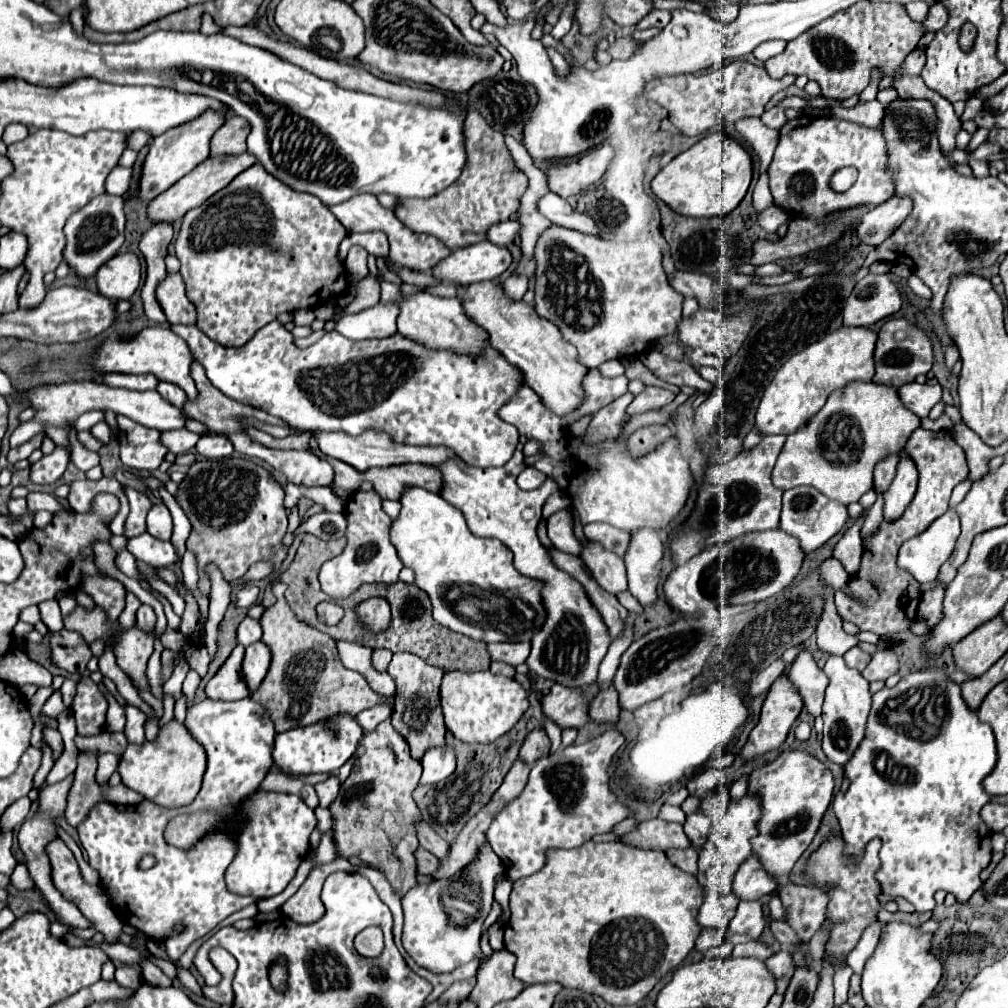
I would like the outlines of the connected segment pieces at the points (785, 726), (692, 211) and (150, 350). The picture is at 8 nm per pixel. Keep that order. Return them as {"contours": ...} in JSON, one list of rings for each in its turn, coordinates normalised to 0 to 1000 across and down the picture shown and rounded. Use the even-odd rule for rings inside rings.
{"contours":[[[[775,669],[775,671],[767,677],[767,681],[763,683],[761,692],[759,692],[757,702],[755,702],[755,712],[753,712],[751,720],[745,724],[741,738],[739,738],[739,740],[735,742],[735,746],[733,746],[735,754],[737,754],[737,756],[743,756],[743,754],[747,754],[747,752],[753,752],[753,750],[757,750],[757,748],[773,742],[773,740],[779,736],[785,720],[787,720],[789,714],[793,712],[795,702],[797,702],[795,690],[789,687],[789,683],[787,683],[787,679],[783,677],[783,673],[781,673],[779,669]]],[[[707,131],[688,143],[684,149],[668,157],[646,181],[648,192],[658,198],[668,210],[684,216],[721,214],[733,204],[745,183],[745,155],[727,137],[717,131]]],[[[152,323],[144,325],[130,337],[118,337],[116,333],[110,333],[104,337],[98,353],[92,357],[92,361],[102,369],[126,369],[126,371],[154,371],[162,379],[176,381],[184,387],[188,397],[193,397],[197,393],[193,385],[193,377],[189,375],[189,361],[193,359],[191,349],[188,347],[186,339],[176,333],[170,325],[164,323]]]]}

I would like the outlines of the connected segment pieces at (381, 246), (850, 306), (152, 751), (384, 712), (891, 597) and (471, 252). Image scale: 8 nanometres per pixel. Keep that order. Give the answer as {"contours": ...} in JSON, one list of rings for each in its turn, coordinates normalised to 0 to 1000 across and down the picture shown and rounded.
{"contours":[[[[366,230],[366,232],[344,232],[344,236],[338,240],[336,244],[336,258],[340,260],[344,249],[350,244],[350,242],[356,242],[360,244],[366,252],[370,254],[384,254],[386,252],[386,240],[384,240],[384,234],[380,230]]],[[[860,272],[848,282],[840,302],[836,306],[836,323],[860,325],[894,306],[894,294],[890,284],[878,274]]],[[[173,712],[158,723],[156,732],[144,734],[142,738],[128,738],[128,748],[120,750],[118,766],[122,778],[140,786],[146,794],[152,794],[166,802],[178,802],[191,796],[199,782],[205,750],[201,740]]],[[[372,700],[372,702],[356,706],[352,710],[352,714],[358,720],[360,728],[366,728],[366,726],[370,726],[376,720],[376,716],[380,716],[382,712],[386,712],[386,708],[388,708],[388,704],[384,700]]],[[[910,425],[902,433],[898,440],[900,448],[910,460],[912,466],[912,482],[910,488],[904,496],[904,500],[898,504],[896,512],[880,518],[876,516],[872,526],[868,526],[864,532],[856,534],[856,552],[852,565],[842,571],[840,575],[840,585],[828,585],[828,599],[832,605],[832,611],[836,615],[842,615],[850,619],[852,625],[864,625],[868,629],[884,629],[884,627],[894,627],[894,625],[904,625],[904,621],[910,615],[910,603],[914,597],[914,579],[900,567],[892,565],[888,560],[890,546],[892,542],[918,528],[926,516],[930,516],[938,506],[941,504],[941,492],[951,476],[961,470],[959,458],[957,458],[957,448],[951,440],[941,431],[936,429],[924,429]]],[[[487,240],[455,246],[428,266],[430,276],[443,278],[455,284],[467,284],[471,280],[495,276],[507,262],[503,246],[495,246]]]]}

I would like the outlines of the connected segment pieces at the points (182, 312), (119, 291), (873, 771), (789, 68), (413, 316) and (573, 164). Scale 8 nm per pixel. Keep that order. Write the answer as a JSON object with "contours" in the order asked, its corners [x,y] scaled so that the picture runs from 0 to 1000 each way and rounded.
{"contours":[[[[166,272],[162,282],[156,286],[156,298],[168,321],[191,323],[195,319],[193,302],[184,294],[184,282],[178,272]]],[[[120,250],[98,266],[94,278],[102,294],[128,298],[140,280],[140,260],[134,252]]],[[[916,663],[894,673],[890,681],[872,685],[866,688],[858,732],[836,760],[842,784],[840,788],[830,788],[826,796],[840,835],[840,847],[854,849],[858,837],[872,829],[876,839],[872,843],[874,861],[870,873],[876,887],[900,891],[910,905],[926,903],[926,887],[930,883],[947,887],[951,895],[961,893],[973,877],[971,865],[983,853],[983,825],[971,812],[971,804],[983,794],[975,786],[973,774],[985,764],[987,756],[989,746],[983,720],[969,714],[969,708],[955,696],[953,683],[945,679],[936,665]]],[[[850,2],[828,16],[822,16],[809,28],[803,28],[797,36],[781,42],[777,54],[759,62],[759,69],[765,77],[777,77],[779,73],[799,73],[803,79],[813,81],[816,95],[842,97],[854,93],[864,77],[864,67],[874,65],[878,73],[886,73],[896,58],[910,48],[916,28],[906,22],[896,4],[878,2]]],[[[377,279],[378,300],[394,300],[396,302],[396,315],[394,315],[394,327],[410,337],[416,337],[424,341],[426,345],[447,345],[451,349],[463,349],[463,351],[475,351],[479,347],[479,341],[483,333],[475,329],[459,312],[459,302],[455,296],[438,296],[424,290],[414,290],[408,294],[398,294],[398,284],[388,280]]],[[[602,143],[588,147],[574,155],[574,159],[563,159],[563,163],[545,163],[543,181],[545,188],[557,196],[564,196],[592,183],[606,163],[606,149]]]]}

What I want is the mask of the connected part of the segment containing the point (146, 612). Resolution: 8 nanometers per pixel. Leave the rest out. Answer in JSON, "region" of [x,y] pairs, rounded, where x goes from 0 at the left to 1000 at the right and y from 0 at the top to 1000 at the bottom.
{"region":[[[140,599],[140,603],[136,605],[136,623],[142,625],[144,629],[150,629],[150,625],[152,625],[152,621],[154,621],[154,615],[156,615],[156,613],[154,613],[152,603]]]}

